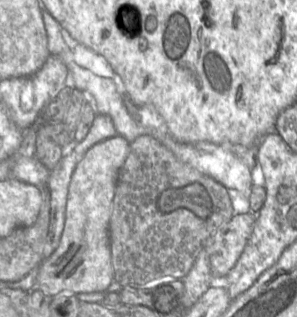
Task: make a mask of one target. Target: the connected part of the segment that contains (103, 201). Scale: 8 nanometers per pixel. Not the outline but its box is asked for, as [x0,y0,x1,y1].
[36,135,130,298]

